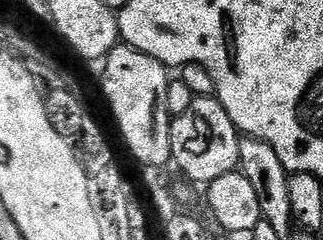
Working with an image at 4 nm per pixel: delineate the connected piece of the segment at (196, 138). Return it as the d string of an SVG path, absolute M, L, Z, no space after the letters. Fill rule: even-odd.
M195 97L187 111L174 116L171 124L171 157L174 166L184 171L186 178L195 185L209 185L217 177L240 166L241 132L218 98Z

